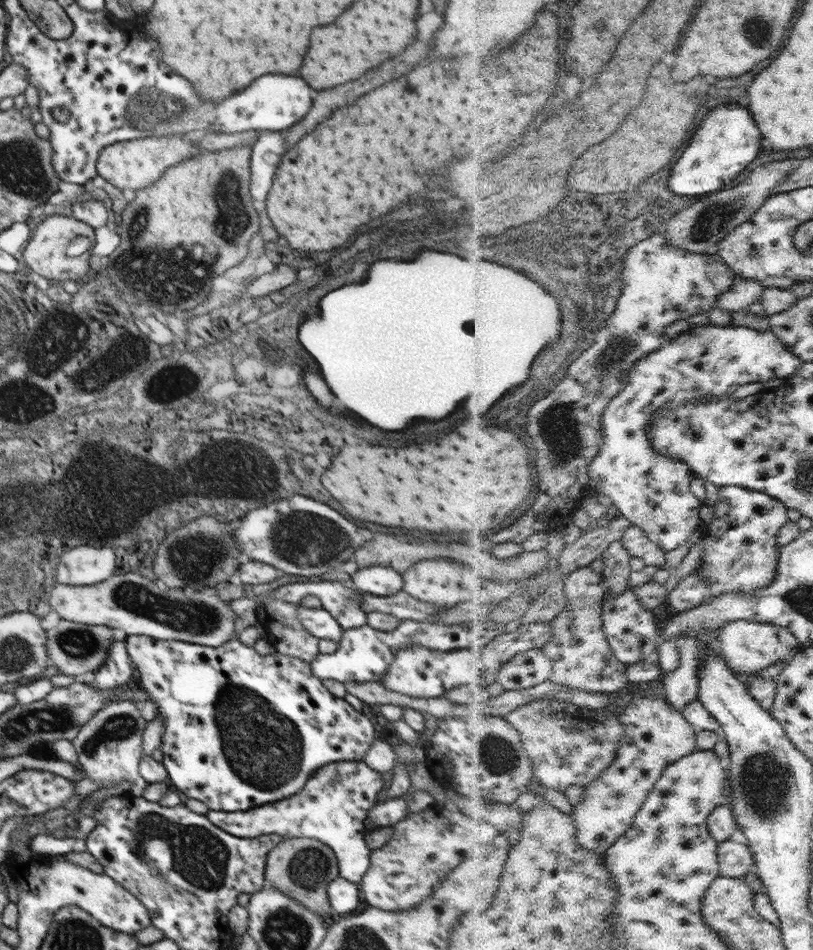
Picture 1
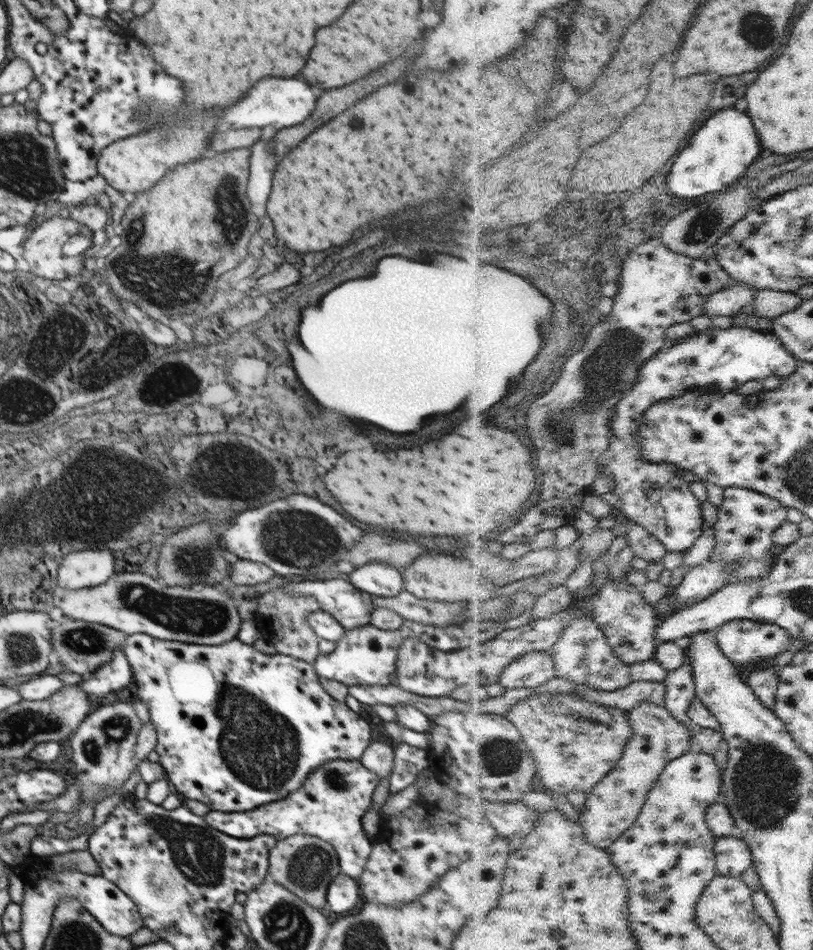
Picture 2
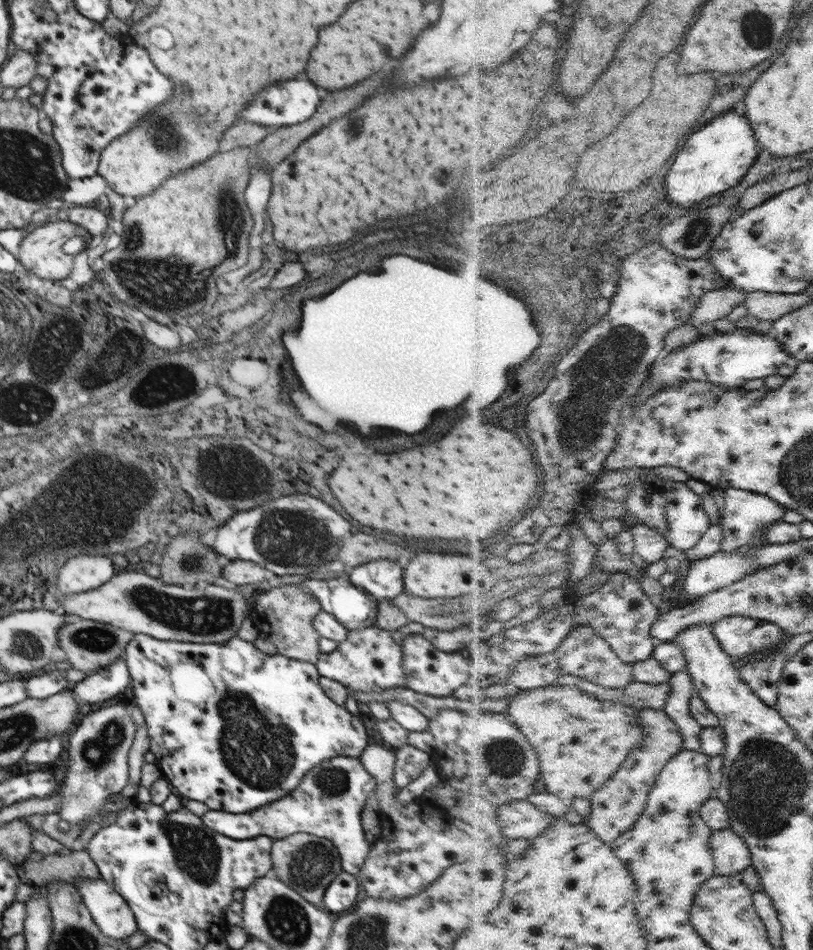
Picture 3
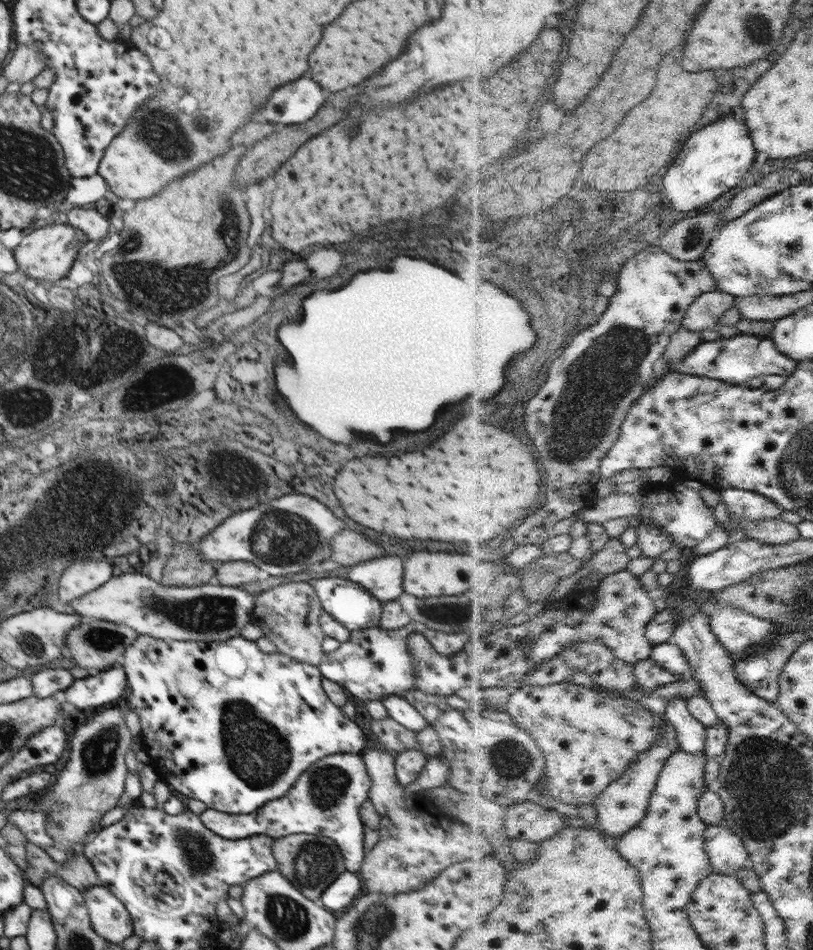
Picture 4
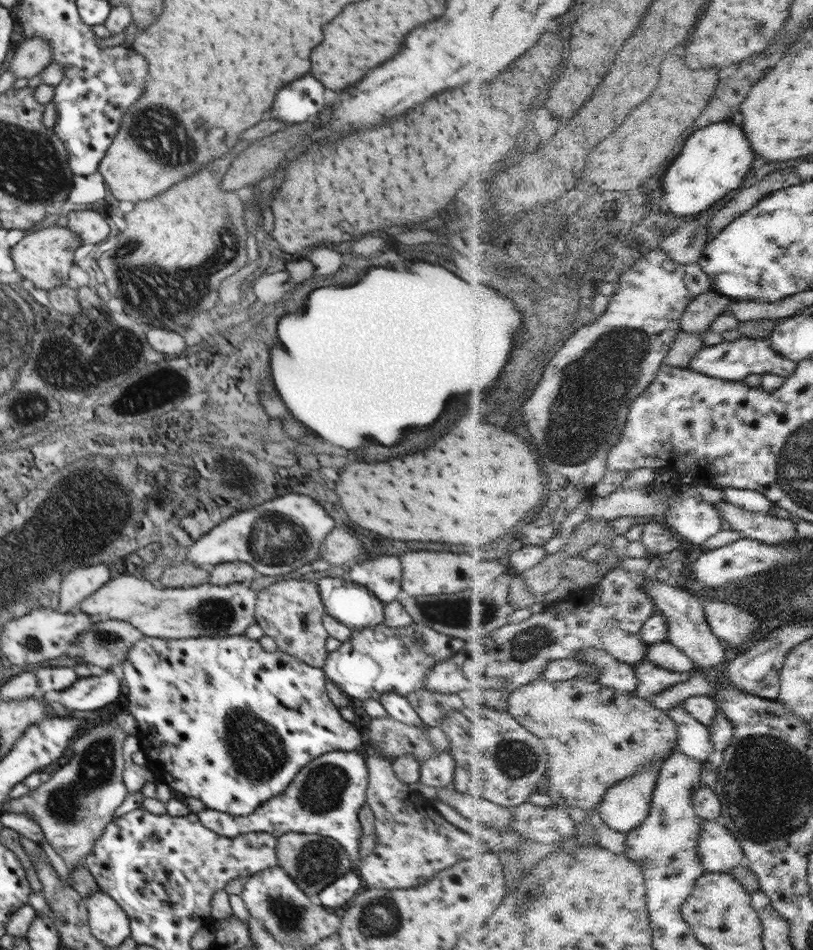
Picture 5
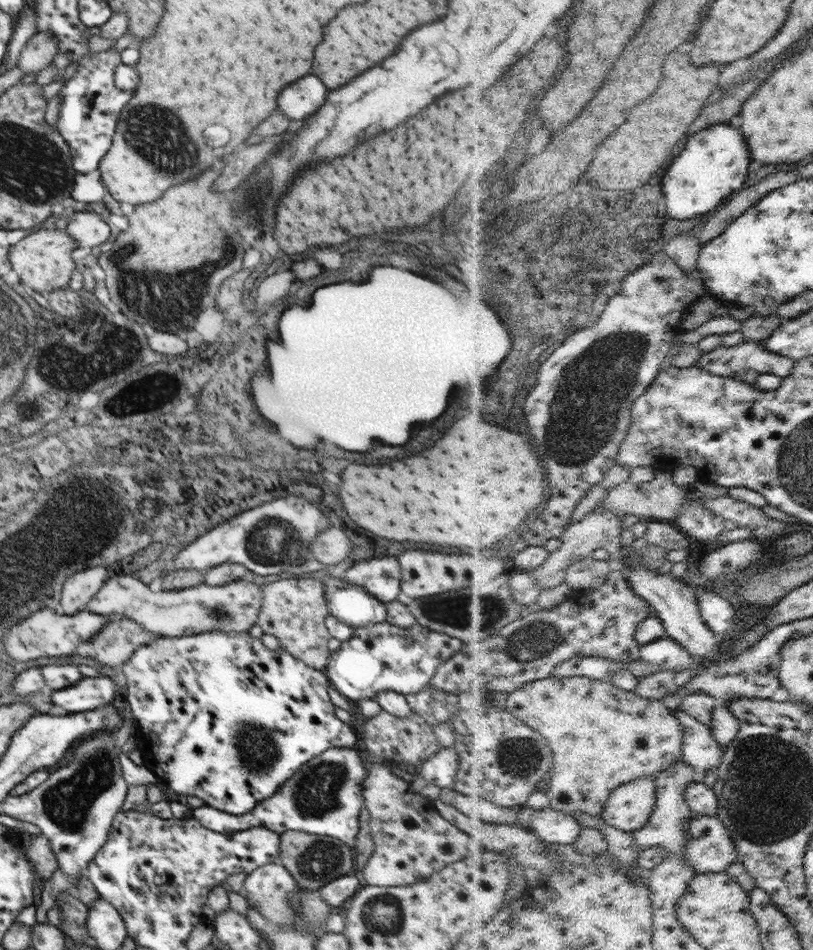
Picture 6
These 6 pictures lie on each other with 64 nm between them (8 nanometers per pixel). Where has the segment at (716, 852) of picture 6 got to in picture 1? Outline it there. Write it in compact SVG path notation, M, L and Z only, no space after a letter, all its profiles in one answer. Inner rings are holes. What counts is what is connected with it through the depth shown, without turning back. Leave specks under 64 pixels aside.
M730 839L720 843L719 858L722 875L732 878L746 878L746 874L757 864L753 849L749 844Z

